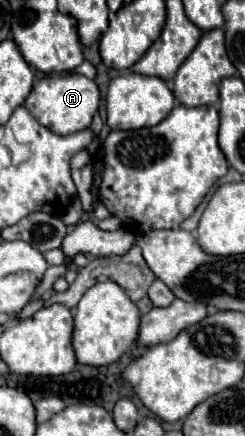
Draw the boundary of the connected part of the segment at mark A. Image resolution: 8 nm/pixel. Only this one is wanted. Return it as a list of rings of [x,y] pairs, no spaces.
[[[82,74],[46,76],[34,84],[24,106],[42,126],[48,126],[48,130],[66,136],[66,134],[86,130],[90,126],[90,122],[100,106],[100,90],[94,80],[90,80]]]

